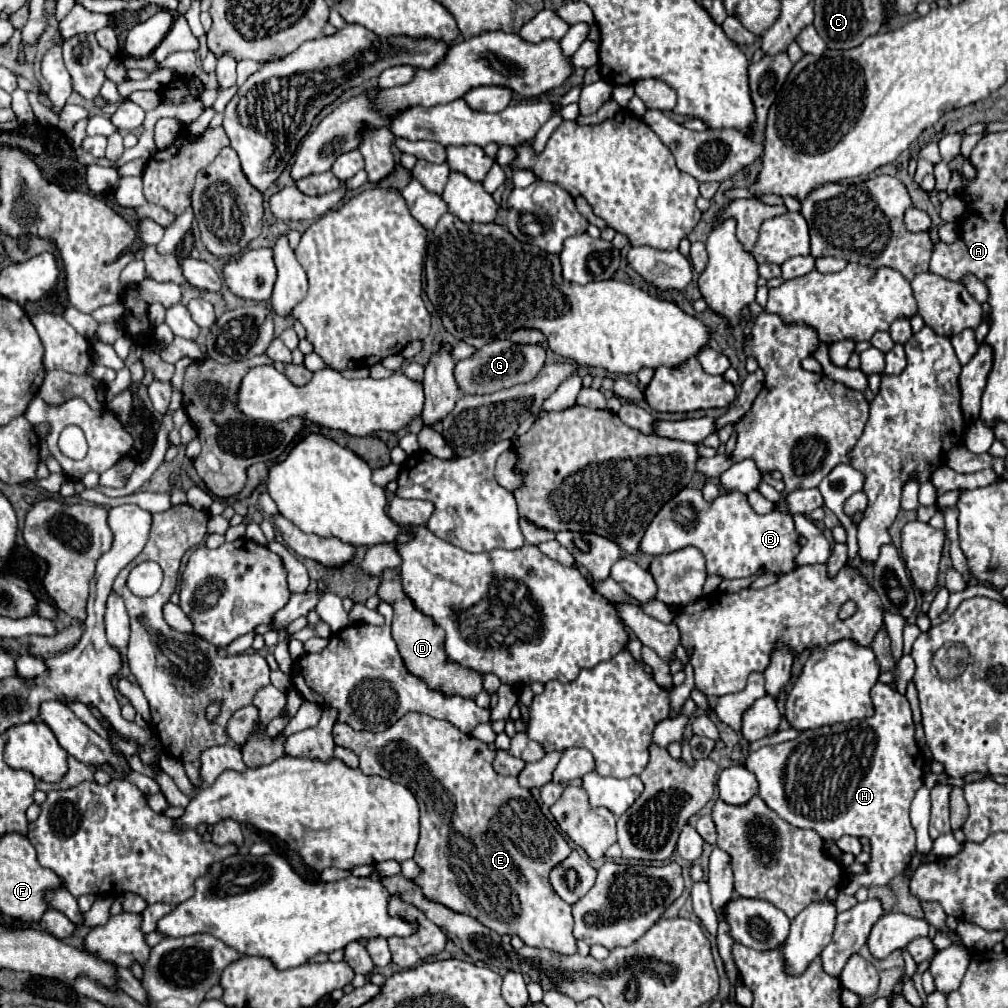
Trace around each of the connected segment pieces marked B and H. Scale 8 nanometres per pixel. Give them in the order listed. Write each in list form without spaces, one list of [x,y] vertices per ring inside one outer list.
[[[684,488],[676,498],[666,502],[656,518],[650,522],[640,550],[650,556],[670,554],[686,546],[696,546],[708,564],[708,574],[720,574],[722,578],[746,578],[760,566],[766,566],[768,574],[788,574],[796,568],[794,556],[800,552],[796,544],[796,530],[792,516],[770,512],[756,514],[746,496],[740,492],[728,492],[718,496],[712,504],[702,498],[700,490]]]
[[[876,682],[872,688],[874,716],[866,720],[850,720],[834,726],[822,726],[800,732],[798,738],[780,742],[774,746],[762,746],[748,754],[746,768],[758,778],[758,796],[786,822],[798,828],[810,828],[824,840],[840,840],[842,836],[868,836],[872,844],[872,860],[866,874],[852,874],[840,892],[856,894],[860,886],[884,886],[894,876],[902,874],[916,854],[914,828],[908,818],[908,810],[914,792],[924,782],[924,754],[914,738],[912,710],[900,692],[888,684]]]

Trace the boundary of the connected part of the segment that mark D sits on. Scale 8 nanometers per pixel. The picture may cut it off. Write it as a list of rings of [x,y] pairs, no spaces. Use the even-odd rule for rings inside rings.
[[[386,570],[382,574],[380,586],[376,596],[382,602],[388,602],[394,608],[394,620],[392,620],[392,636],[398,644],[398,652],[406,664],[406,670],[412,676],[422,678],[428,688],[434,688],[442,692],[444,696],[466,696],[466,698],[476,698],[482,692],[482,674],[462,668],[454,662],[446,662],[446,652],[444,652],[444,630],[438,628],[428,616],[424,616],[420,610],[414,608],[410,598],[404,594],[402,584],[400,584],[400,574],[398,570]]]

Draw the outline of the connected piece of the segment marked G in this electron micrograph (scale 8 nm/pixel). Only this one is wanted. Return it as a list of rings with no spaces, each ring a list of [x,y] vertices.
[[[494,340],[476,350],[474,356],[456,364],[456,382],[468,394],[490,394],[502,388],[512,388],[522,382],[530,382],[544,366],[544,344],[514,344],[510,340]]]

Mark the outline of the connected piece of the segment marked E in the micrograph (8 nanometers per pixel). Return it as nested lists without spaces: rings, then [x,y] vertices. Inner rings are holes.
[[[410,712],[406,716],[402,716],[394,726],[390,726],[386,732],[356,732],[346,724],[336,722],[334,724],[334,742],[336,746],[344,746],[350,748],[358,758],[360,758],[360,770],[366,776],[382,776],[382,778],[390,778],[406,788],[410,788],[414,792],[414,796],[418,798],[418,806],[420,806],[420,840],[416,846],[416,854],[414,854],[414,862],[420,866],[420,876],[414,878],[414,884],[418,884],[422,888],[422,894],[428,900],[438,900],[438,904],[446,904],[446,908],[460,912],[460,914],[468,914],[472,918],[476,918],[478,922],[482,922],[484,926],[488,926],[490,930],[498,932],[498,934],[508,934],[508,936],[518,936],[526,946],[532,948],[546,948],[558,954],[574,954],[576,948],[576,938],[572,934],[574,928],[574,920],[572,920],[572,906],[566,904],[552,888],[550,884],[550,868],[554,868],[554,864],[560,864],[562,860],[566,860],[566,856],[570,856],[572,848],[568,846],[568,842],[560,836],[560,832],[552,826],[552,822],[548,822],[548,818],[542,814],[538,802],[534,800],[534,796],[530,794],[528,788],[522,788],[518,784],[516,778],[510,776],[500,776],[494,772],[492,768],[492,760],[496,756],[496,748],[490,744],[484,744],[480,740],[474,740],[474,736],[462,734],[458,732],[458,728],[454,728],[450,722],[446,720],[436,720],[432,716],[426,714],[416,714]]]

